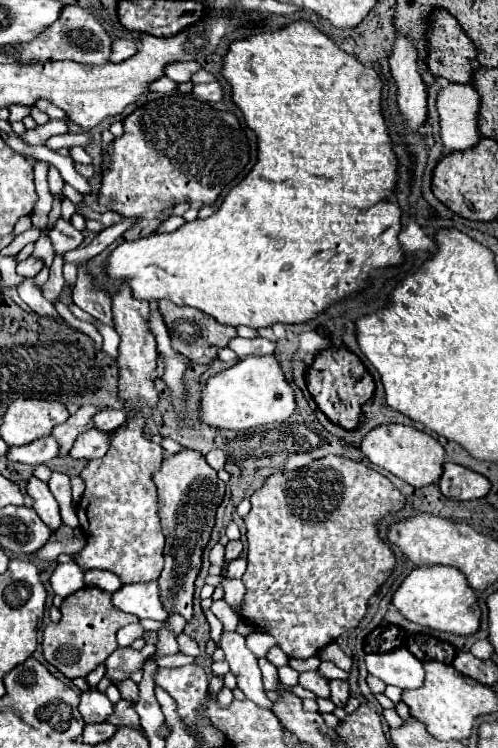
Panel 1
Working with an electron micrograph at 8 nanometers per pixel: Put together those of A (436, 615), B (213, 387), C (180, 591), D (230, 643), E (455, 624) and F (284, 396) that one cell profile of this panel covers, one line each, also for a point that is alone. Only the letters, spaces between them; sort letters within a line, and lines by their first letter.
A E
B F
C
D

